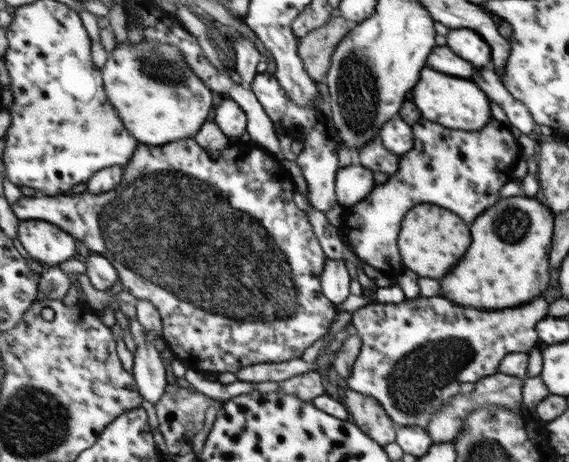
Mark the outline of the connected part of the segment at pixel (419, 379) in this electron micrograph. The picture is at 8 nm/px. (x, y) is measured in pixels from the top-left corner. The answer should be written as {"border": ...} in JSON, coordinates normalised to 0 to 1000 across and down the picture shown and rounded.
{"border":[[[775,636],[761,643],[721,643],[701,656],[650,654],[620,673],[617,697],[634,736],[631,768],[617,797],[608,835],[638,857],[656,857],[680,900],[696,920],[740,922],[750,931],[754,909],[775,887],[793,861],[807,857],[807,835],[814,827],[838,831],[849,816],[872,812],[873,794],[891,766],[902,762],[930,764],[947,747],[944,701],[963,682],[965,647],[940,645],[926,662],[849,675],[835,667],[810,667],[793,658]]]}

